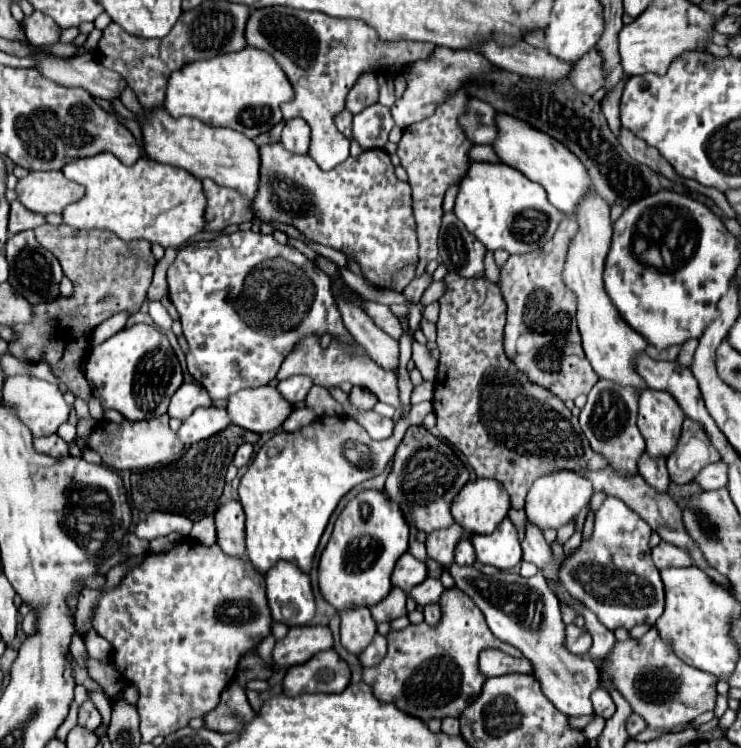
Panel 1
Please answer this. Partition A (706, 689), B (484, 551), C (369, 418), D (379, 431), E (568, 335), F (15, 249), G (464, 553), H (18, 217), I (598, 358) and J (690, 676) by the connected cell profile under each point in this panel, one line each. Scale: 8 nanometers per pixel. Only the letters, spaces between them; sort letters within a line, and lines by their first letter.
A J
B
C D
E
F
G
H
I

